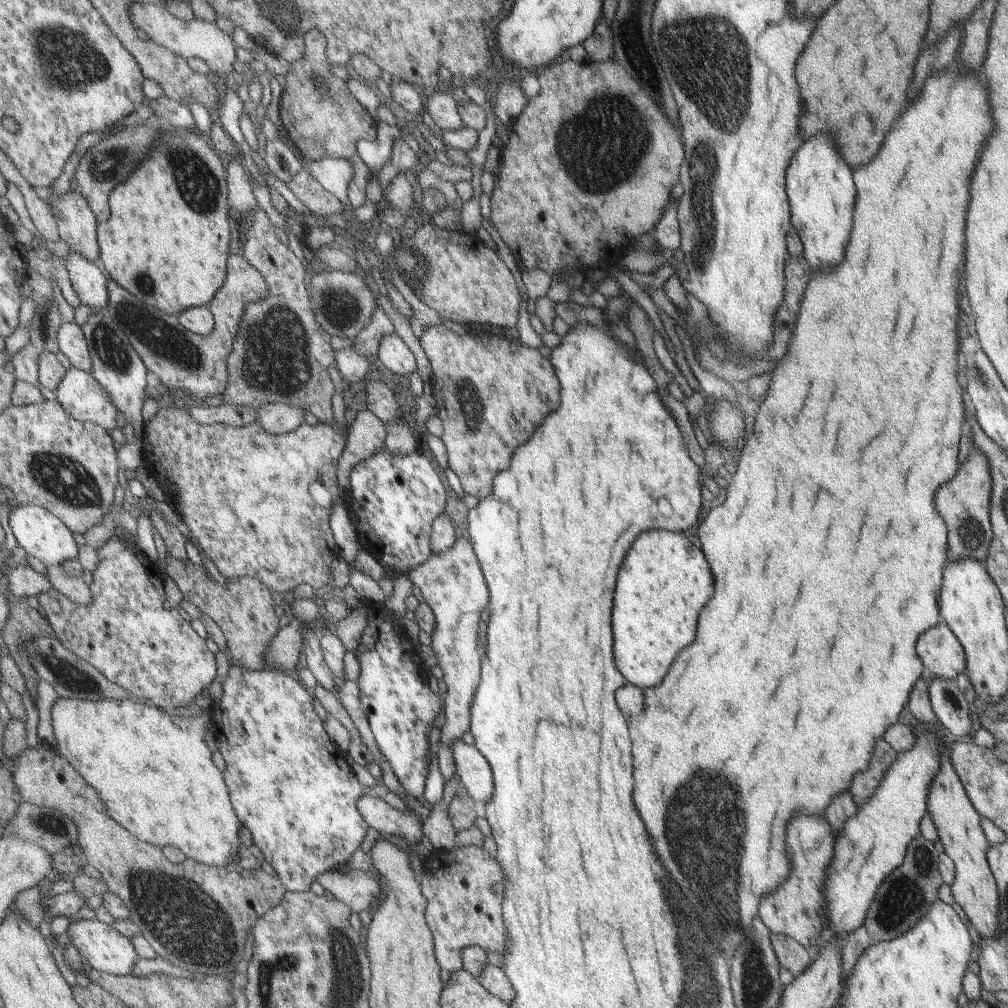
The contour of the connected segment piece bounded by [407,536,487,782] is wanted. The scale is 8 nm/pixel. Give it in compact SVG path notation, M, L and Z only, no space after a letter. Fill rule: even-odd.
M458 536L447 550L431 555L407 576L411 584L418 588L424 603L429 606L435 617L429 646L435 653L437 666L442 670L442 679L447 686L444 695L446 710L443 726L440 726L435 756L440 775L446 782L456 772L450 747L452 741L460 739L468 730L469 703L478 683L480 655L477 654L477 624L479 624L479 614L487 604L487 586L470 542L461 536Z

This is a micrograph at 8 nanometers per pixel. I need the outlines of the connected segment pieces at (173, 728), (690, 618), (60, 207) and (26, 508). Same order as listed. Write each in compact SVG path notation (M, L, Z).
M59 696L51 708L52 727L56 737L55 750L67 759L73 768L99 793L105 803L107 814L121 826L132 832L142 841L153 844L159 850L167 845L178 846L189 859L205 865L223 866L237 860L239 848L239 826L243 825L231 800L230 787L226 783L225 772L213 764L212 749L207 744L206 732L211 730L211 719L208 712L202 712L199 718L170 713L169 710L151 706L151 704L135 703L131 699L104 698L99 700L75 700Z
M647 532L639 536L639 542L635 542L635 546L631 546L631 554L627 554L627 562L623 562L623 574L619 574L619 590L615 590L615 666L619 666L619 674L623 674L623 680L639 686L639 688L651 688L657 682L661 682L661 678L665 676L669 664L673 662L675 654L687 646L689 642L693 642L695 636L695 622L697 622L697 614L701 610L701 606L711 598L713 594L713 580L711 580L711 572L709 566L705 564L703 554L683 536L677 532Z
M37 188L35 191L39 199L53 206L62 239L69 243L75 253L91 262L100 263L100 222L79 188L72 188L62 197L53 194L49 188Z
M17 505L9 514L9 525L12 534L20 546L32 557L37 558L45 566L60 565L65 560L73 560L79 556L75 533L50 510L37 505Z

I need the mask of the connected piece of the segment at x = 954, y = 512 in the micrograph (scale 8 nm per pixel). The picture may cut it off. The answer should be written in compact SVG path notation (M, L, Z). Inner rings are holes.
M970 448L967 460L959 468L959 474L939 490L939 502L935 502L935 510L939 510L939 518L947 522L947 542L951 542L949 560L957 563L963 559L974 561L985 560L988 546L993 538L990 525L990 492L993 482L986 458L975 448Z

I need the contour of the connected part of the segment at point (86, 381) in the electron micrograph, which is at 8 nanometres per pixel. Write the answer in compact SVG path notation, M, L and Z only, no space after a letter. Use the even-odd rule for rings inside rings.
M72 367L55 394L55 400L76 419L101 425L107 430L119 422L119 411L92 371Z

